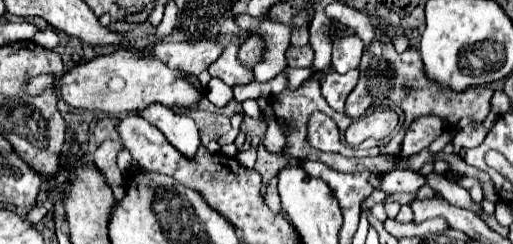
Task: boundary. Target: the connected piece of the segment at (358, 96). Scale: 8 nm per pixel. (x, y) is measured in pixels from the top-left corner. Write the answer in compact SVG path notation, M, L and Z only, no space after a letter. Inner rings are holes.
M376 40L370 46L370 50L366 50L362 56L360 80L358 80L356 88L350 92L344 112L350 118L358 118L370 106L398 106L398 108L402 108L405 116L404 124L398 134L388 142L388 146L379 147L380 154L398 156L406 128L418 116L434 114L452 126L464 128L470 122L482 122L490 114L492 94L494 94L494 88L490 88L490 86L476 86L476 88L464 90L462 94L458 94L454 90L442 90L442 86L434 86L434 82L430 82L422 74L422 58L414 48L408 48L406 52L398 54L390 40ZM404 86L408 86L408 90L404 90Z

